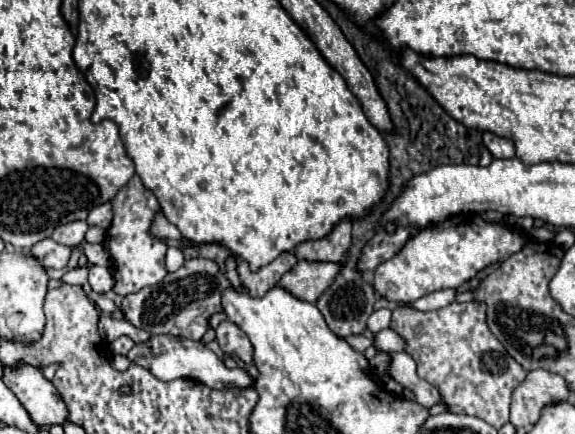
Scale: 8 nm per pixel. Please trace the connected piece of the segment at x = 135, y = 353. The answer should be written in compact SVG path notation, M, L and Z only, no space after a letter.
M155 335L151 341L135 345L129 351L129 361L143 365L145 369L149 369L157 379L161 381L173 381L173 379L181 379L181 377L189 377L189 379L197 379L201 383L205 383L211 389L245 389L253 385L253 377L241 369L227 369L225 363L211 351L207 349L201 341L193 341L193 339L177 339L171 335Z

